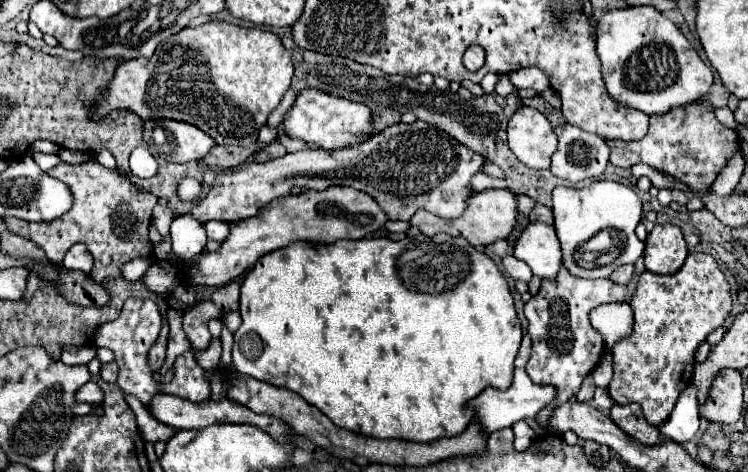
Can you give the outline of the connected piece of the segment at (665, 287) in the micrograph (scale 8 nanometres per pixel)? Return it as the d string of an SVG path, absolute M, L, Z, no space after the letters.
M689 254L677 274L661 276L645 270L639 276L635 294L631 296L635 314L633 332L621 338L613 354L613 378L607 386L609 396L617 404L641 404L649 424L663 424L679 394L693 380L695 352L705 338L719 328L731 312L729 284L709 254Z

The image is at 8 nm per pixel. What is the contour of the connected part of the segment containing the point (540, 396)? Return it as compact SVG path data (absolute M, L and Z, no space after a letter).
M515 370L515 378L509 390L497 390L497 388L487 388L483 390L475 400L471 400L471 408L475 410L475 416L481 420L483 430L487 434L501 430L501 428L509 428L519 420L527 420L527 418L535 418L539 410L547 408L557 396L555 386L551 384L535 384L525 370Z

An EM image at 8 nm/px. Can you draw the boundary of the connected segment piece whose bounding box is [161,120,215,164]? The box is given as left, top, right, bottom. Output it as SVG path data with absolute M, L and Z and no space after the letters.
M161 120L161 128L169 130L177 140L177 150L175 154L169 156L171 162L185 164L185 162L201 160L215 146L215 140L211 136L207 136L199 128L193 128L191 124L177 124L175 120Z

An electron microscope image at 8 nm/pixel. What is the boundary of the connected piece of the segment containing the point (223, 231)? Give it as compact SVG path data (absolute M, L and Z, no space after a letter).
M211 220L205 224L205 230L207 230L207 236L217 240L217 242L223 242L225 236L229 234L229 224L227 222L221 222L221 220Z

